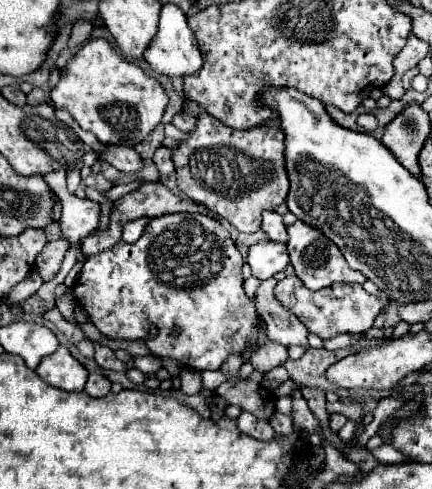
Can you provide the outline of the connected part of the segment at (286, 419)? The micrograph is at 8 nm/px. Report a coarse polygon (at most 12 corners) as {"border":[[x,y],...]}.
{"border":[[272,415],[270,425],[278,435],[292,431],[290,415]]}

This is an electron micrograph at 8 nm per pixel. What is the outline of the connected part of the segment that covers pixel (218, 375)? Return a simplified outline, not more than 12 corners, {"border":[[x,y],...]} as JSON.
{"border":[[204,371],[204,389],[214,391],[228,377],[222,371]]}

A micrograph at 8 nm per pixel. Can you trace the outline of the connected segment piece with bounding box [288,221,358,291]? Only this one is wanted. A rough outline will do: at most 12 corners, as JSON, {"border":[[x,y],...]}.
{"border":[[302,221],[288,227],[296,277],[310,291],[358,273],[330,239]]}

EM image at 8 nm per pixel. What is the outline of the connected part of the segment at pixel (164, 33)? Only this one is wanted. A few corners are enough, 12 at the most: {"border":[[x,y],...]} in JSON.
{"border":[[174,3],[144,51],[160,75],[196,75],[202,53]]}

